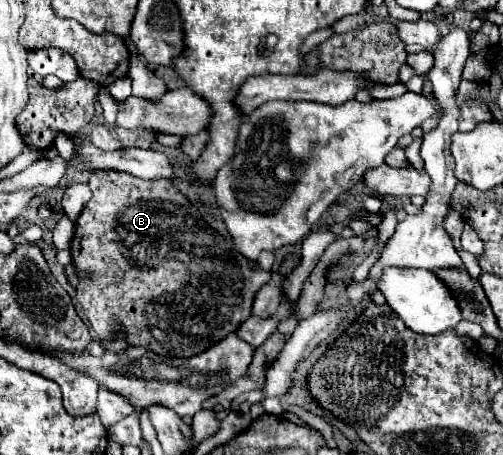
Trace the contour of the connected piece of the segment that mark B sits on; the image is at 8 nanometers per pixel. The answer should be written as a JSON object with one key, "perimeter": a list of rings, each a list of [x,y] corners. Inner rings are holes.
{"perimeter":[[[96,170],[96,172],[92,172],[92,176],[88,180],[88,186],[92,190],[92,198],[86,204],[84,212],[74,222],[76,228],[74,228],[70,254],[72,254],[72,264],[76,262],[76,270],[78,270],[78,276],[80,276],[80,284],[76,288],[76,298],[78,298],[80,306],[82,306],[88,322],[92,324],[98,340],[108,340],[108,338],[112,338],[116,334],[122,334],[128,344],[142,346],[142,348],[152,350],[152,352],[156,352],[160,356],[190,358],[190,356],[202,354],[212,344],[224,340],[228,334],[232,334],[232,332],[236,332],[240,328],[240,324],[250,316],[254,294],[262,288],[262,284],[266,284],[270,280],[270,272],[262,270],[254,260],[248,260],[246,256],[236,252],[236,248],[232,248],[232,242],[226,240],[224,236],[220,236],[202,218],[198,208],[194,204],[190,204],[190,200],[170,180],[140,180],[140,178],[136,178],[132,174],[126,174],[126,172]]]}

